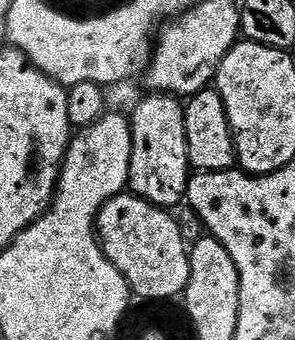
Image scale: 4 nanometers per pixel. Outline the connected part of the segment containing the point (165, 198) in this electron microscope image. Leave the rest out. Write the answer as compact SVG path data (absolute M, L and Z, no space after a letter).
M158 92L143 98L129 114L131 124L131 167L129 190L155 206L175 208L187 197L187 180L192 173L185 136L185 106L178 97Z

